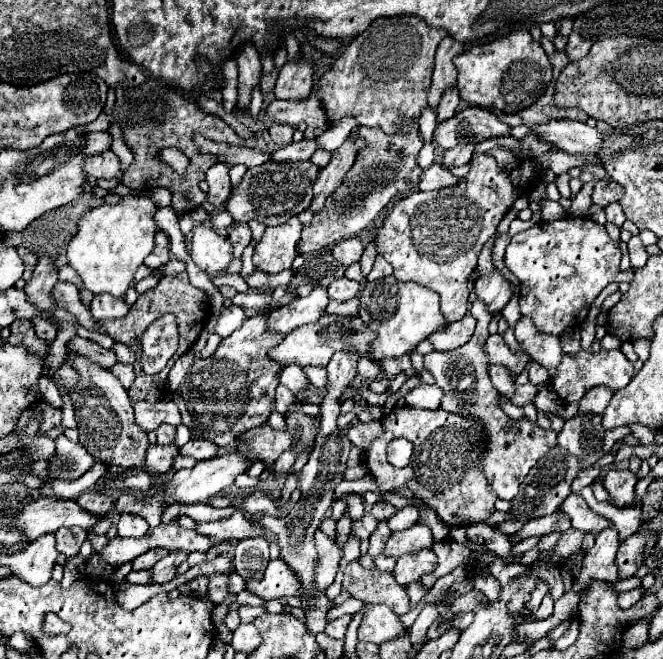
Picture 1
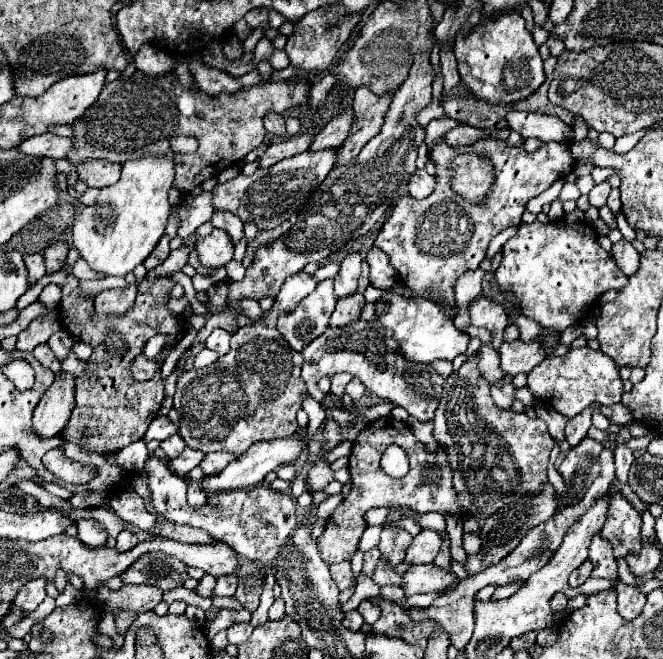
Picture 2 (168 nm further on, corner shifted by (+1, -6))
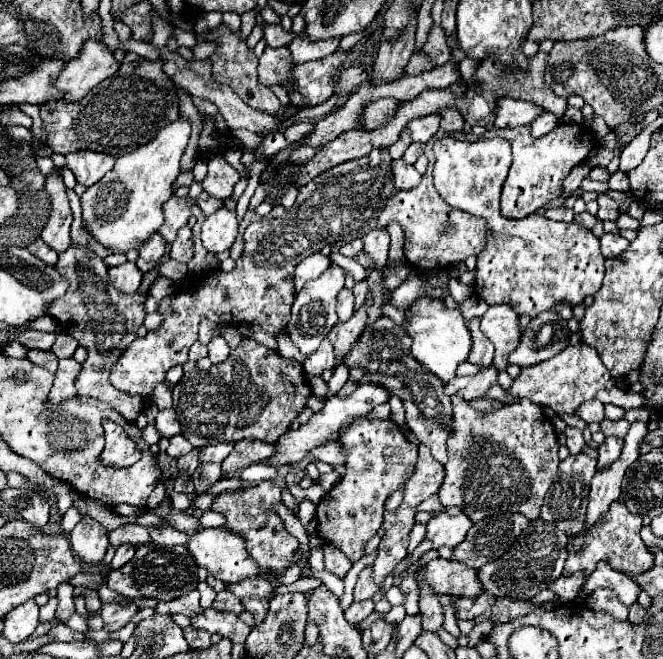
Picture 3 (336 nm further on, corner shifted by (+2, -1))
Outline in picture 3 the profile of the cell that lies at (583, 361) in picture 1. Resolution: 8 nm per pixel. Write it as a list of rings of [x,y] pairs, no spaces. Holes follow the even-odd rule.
[[[582,342],[568,346],[566,350],[562,350],[562,354],[558,354],[546,362],[540,362],[538,366],[522,368],[520,376],[508,388],[508,394],[518,396],[518,398],[530,398],[532,402],[536,402],[540,406],[548,406],[548,408],[556,410],[558,414],[562,414],[562,412],[572,414],[586,400],[598,400],[602,404],[614,404],[614,406],[620,406],[624,410],[640,408],[644,402],[644,398],[640,394],[636,394],[632,390],[618,388],[612,382],[606,366],[598,358],[598,352],[594,348],[582,344]]]

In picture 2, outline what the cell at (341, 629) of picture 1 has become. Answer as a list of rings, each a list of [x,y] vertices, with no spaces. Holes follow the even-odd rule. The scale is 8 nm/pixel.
[[[357,611],[345,613],[345,617],[343,617],[343,627],[345,627],[345,629],[349,629],[349,631],[359,631],[361,625],[363,625],[363,617],[361,617]]]

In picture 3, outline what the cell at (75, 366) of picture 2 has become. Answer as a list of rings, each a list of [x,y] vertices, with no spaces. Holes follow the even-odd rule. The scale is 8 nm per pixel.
[[[58,332],[56,342],[52,344],[50,352],[54,352],[58,358],[68,358],[68,356],[74,354],[76,346],[78,346],[78,342],[76,342],[70,334],[66,334],[66,332]]]

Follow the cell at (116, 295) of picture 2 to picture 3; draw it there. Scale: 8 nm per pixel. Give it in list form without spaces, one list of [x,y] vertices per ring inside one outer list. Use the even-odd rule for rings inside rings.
[[[124,262],[116,268],[110,268],[110,282],[114,284],[116,290],[124,292],[124,294],[134,294],[140,286],[142,280],[142,272],[138,270],[136,262]]]

